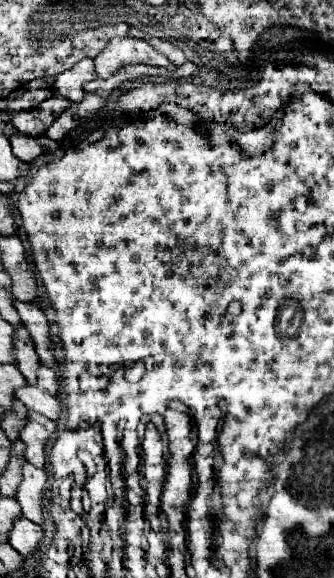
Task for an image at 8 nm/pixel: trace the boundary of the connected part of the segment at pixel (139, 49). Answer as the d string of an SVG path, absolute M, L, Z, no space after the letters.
M131 38L111 40L109 46L95 58L97 76L103 80L127 64L151 64L151 66L163 66L167 70L175 68L145 40L131 40Z

